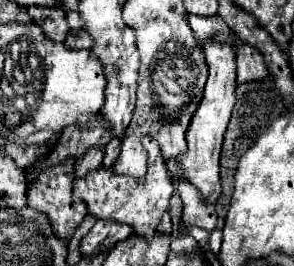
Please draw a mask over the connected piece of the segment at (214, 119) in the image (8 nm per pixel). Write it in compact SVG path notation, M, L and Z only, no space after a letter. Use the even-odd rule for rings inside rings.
M204 41L202 49L210 67L210 75L204 87L202 101L186 129L188 151L178 157L178 163L182 165L184 177L202 191L204 199L208 203L216 203L220 195L220 151L236 103L236 49L232 49L232 45L216 45L216 41Z

